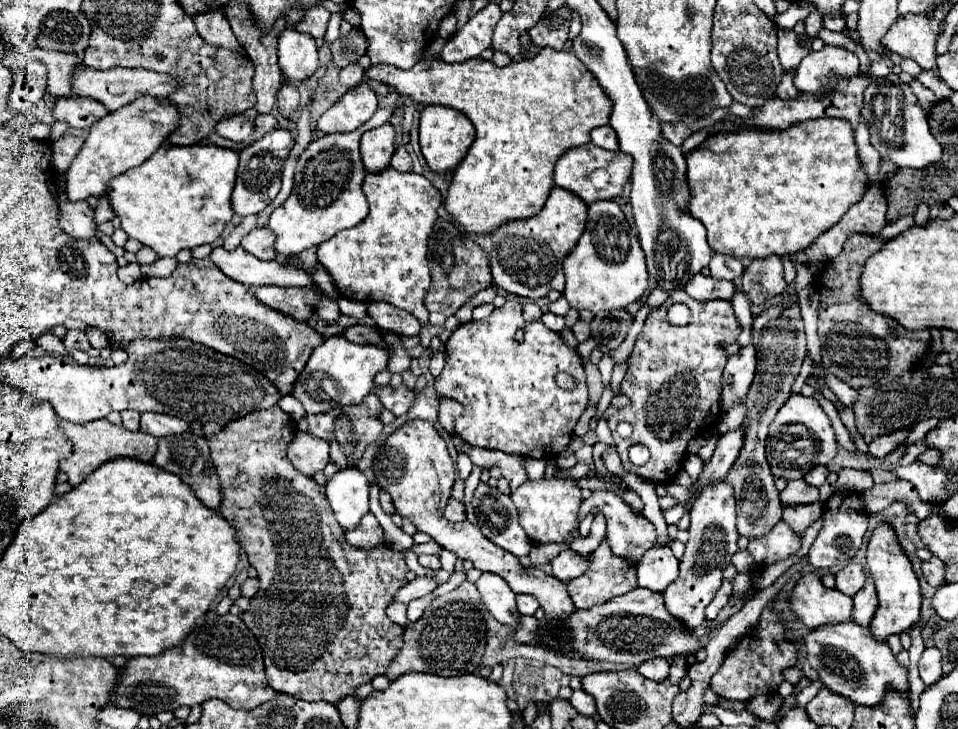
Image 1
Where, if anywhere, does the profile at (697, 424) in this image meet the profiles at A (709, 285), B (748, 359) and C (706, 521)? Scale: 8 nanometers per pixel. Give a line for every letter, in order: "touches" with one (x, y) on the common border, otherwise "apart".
A: touches (704, 301)
B: touches (721, 384)
C: apart

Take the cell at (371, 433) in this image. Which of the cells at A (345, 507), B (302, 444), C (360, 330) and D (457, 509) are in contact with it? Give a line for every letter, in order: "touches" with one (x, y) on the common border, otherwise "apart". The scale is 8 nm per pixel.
A: touches (348, 467)
B: touches (324, 441)
C: apart
D: apart

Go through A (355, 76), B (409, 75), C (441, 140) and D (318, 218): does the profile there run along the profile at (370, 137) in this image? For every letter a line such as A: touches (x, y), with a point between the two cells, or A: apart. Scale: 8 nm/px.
A: apart
B: apart
C: apart
D: touches (360, 153)

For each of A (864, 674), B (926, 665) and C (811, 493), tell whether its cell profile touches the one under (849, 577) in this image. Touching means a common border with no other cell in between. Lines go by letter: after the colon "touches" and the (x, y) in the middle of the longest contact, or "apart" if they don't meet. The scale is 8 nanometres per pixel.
A: apart
B: apart
C: apart

